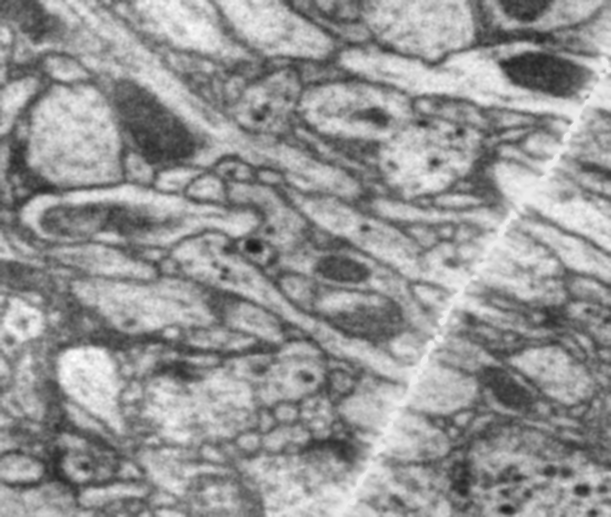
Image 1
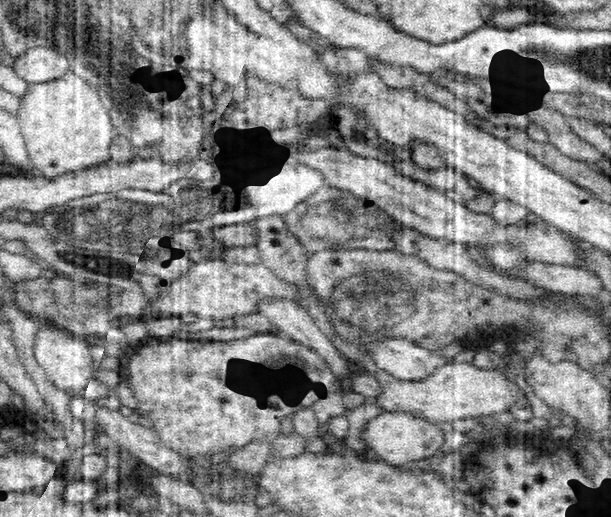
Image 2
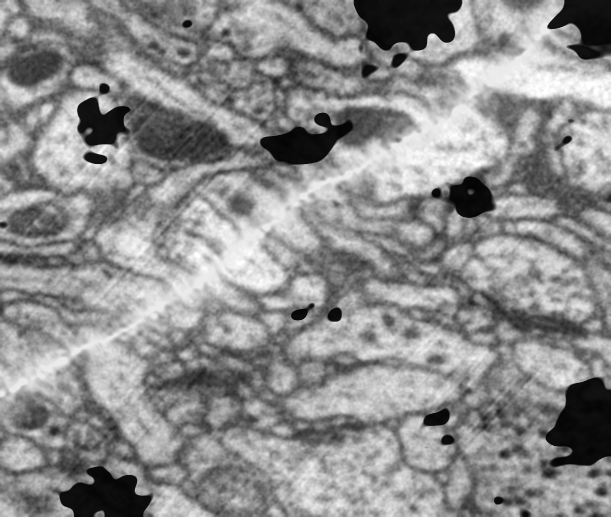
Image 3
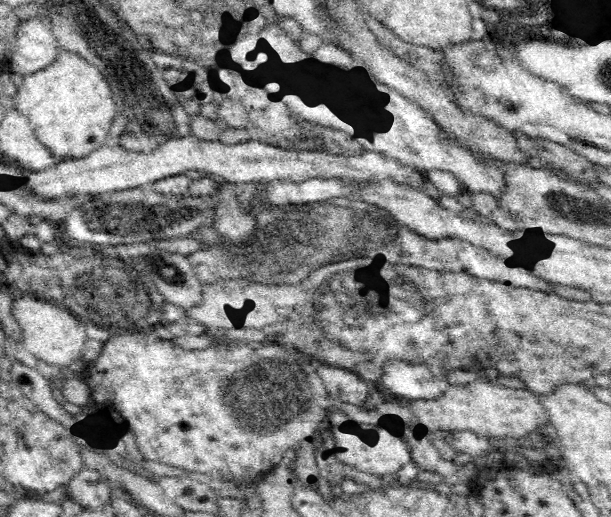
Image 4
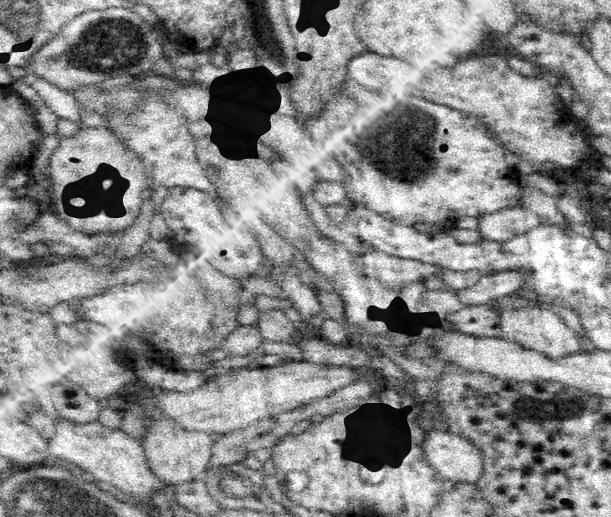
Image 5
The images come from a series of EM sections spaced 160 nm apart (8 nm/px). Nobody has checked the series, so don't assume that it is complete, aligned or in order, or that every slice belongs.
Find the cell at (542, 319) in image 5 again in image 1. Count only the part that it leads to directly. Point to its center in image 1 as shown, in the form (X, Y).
(563, 378)

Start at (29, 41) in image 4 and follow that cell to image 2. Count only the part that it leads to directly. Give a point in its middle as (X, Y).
(41, 66)

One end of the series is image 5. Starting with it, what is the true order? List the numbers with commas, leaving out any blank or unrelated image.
5, 3, 1, 2, 4

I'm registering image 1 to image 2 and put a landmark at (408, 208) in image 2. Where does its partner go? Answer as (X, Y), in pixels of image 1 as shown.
(400, 224)

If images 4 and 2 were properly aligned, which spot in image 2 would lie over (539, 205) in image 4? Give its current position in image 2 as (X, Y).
(544, 195)

